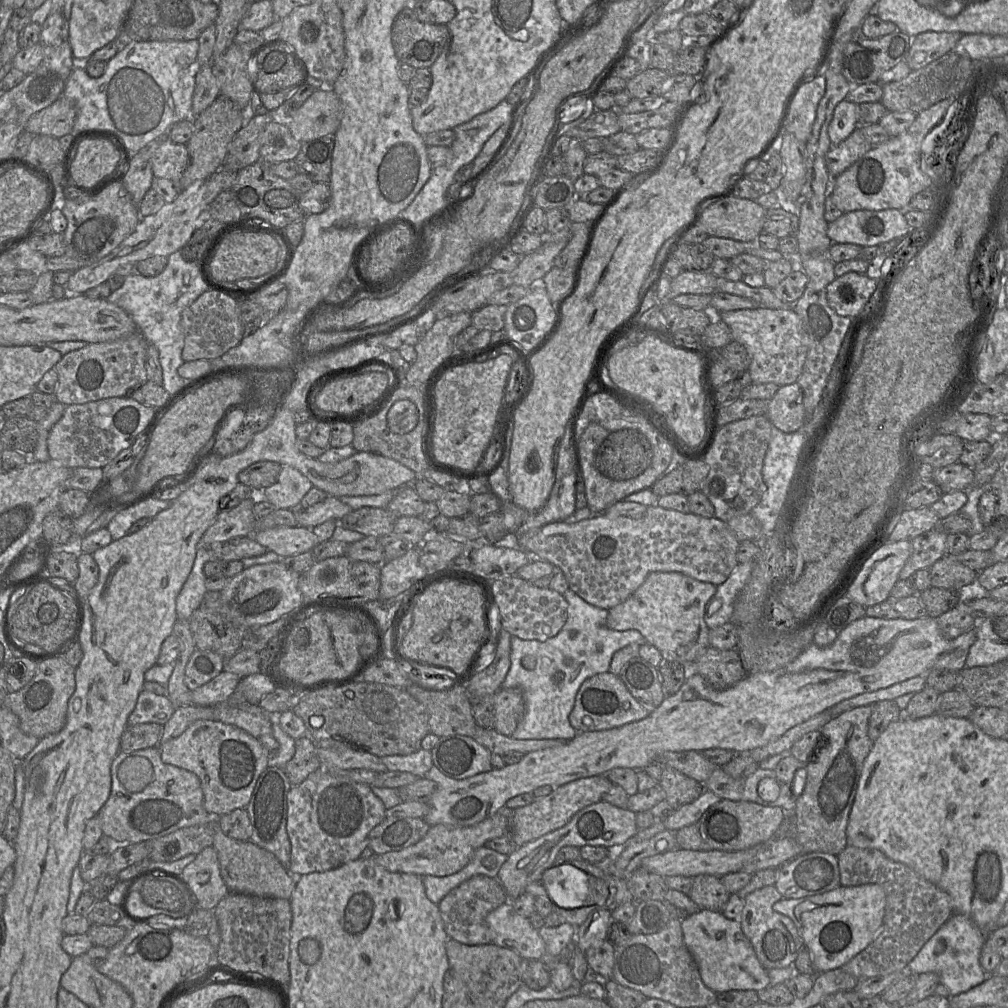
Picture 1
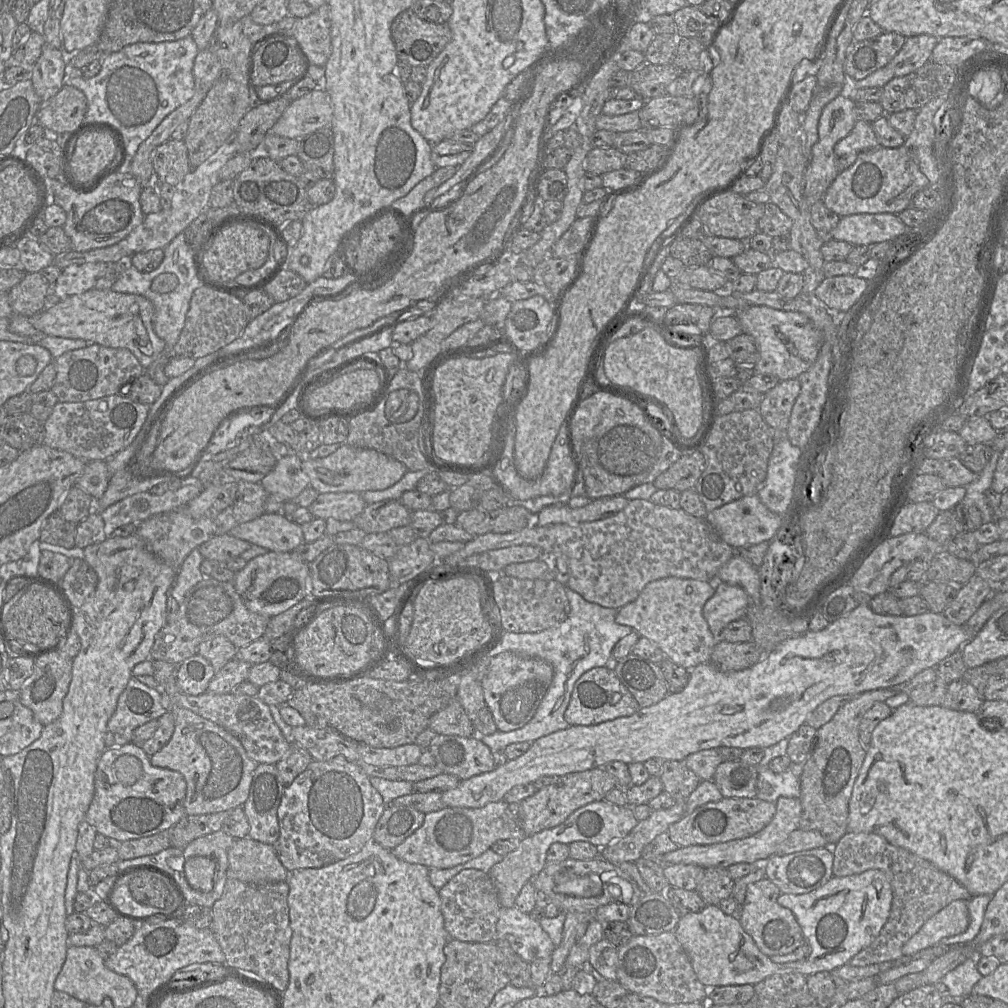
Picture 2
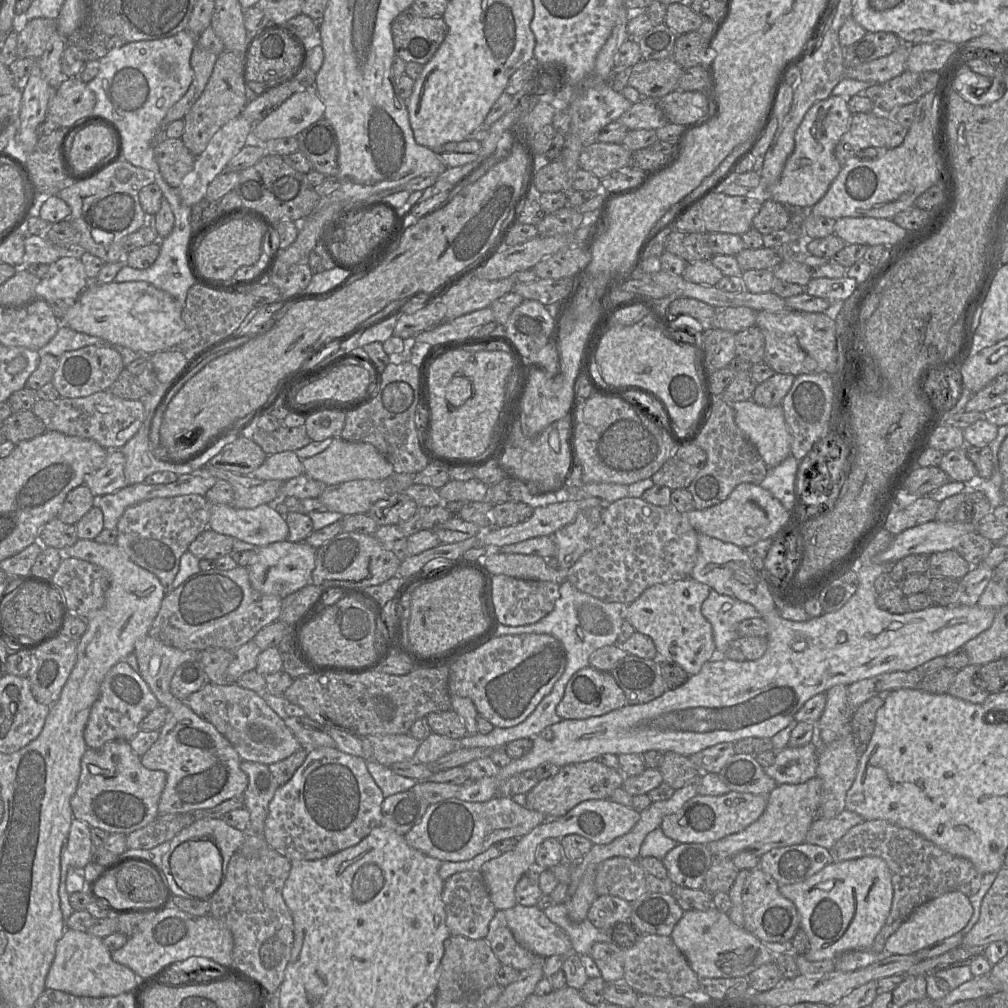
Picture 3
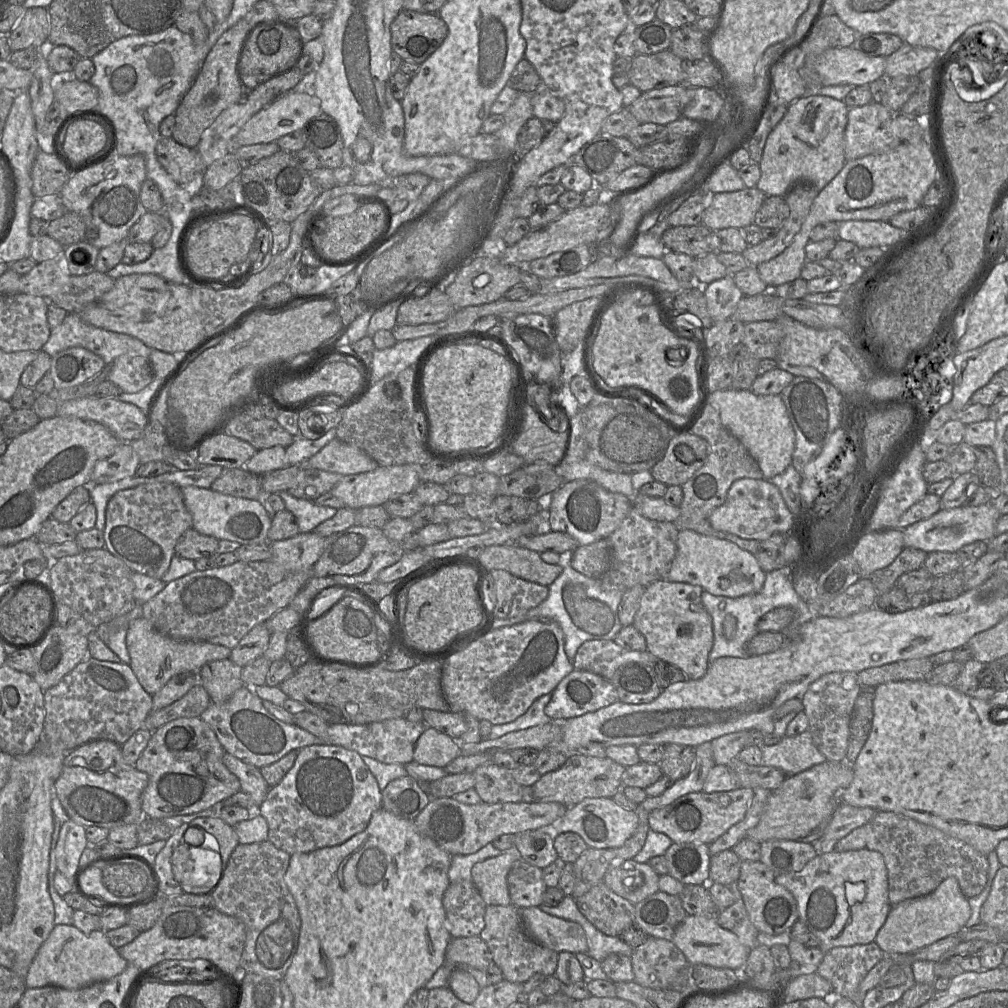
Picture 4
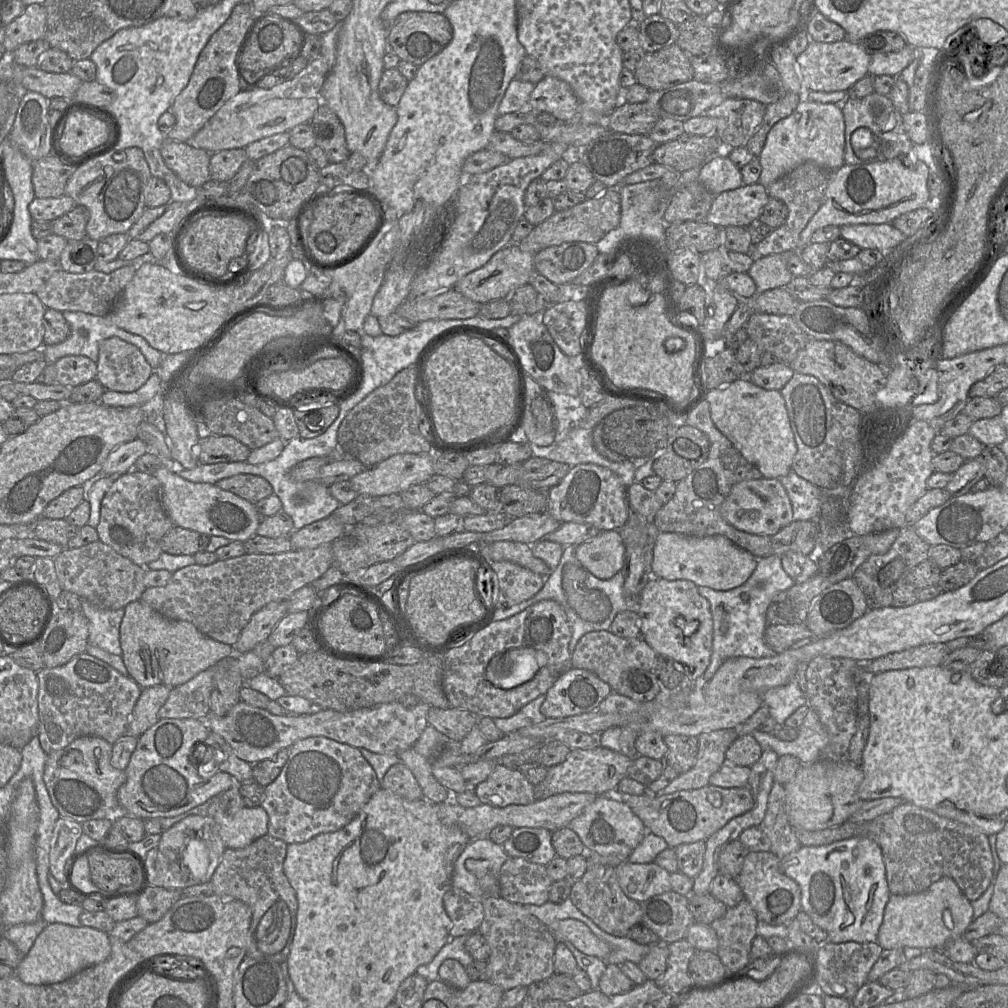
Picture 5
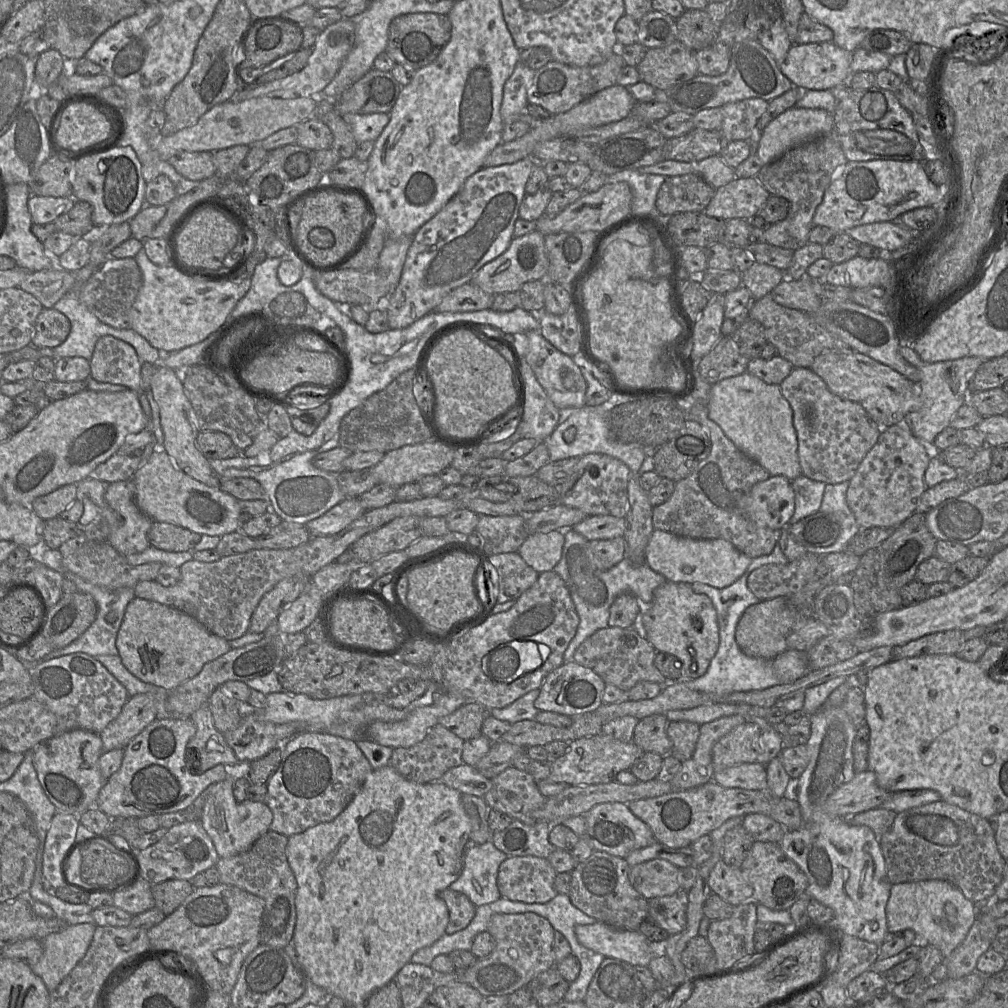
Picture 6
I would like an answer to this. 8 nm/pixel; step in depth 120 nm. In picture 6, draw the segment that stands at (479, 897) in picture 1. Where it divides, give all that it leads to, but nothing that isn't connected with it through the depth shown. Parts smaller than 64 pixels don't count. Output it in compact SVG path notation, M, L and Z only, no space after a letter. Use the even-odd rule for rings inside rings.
M450 888L441 892L441 898L446 903L449 911L446 934L454 934L465 929L475 916L476 906L466 895Z

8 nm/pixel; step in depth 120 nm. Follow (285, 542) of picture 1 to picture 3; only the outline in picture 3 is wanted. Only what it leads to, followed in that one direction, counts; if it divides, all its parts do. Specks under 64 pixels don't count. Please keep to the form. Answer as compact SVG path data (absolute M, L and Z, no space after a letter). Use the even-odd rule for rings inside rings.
M209 504L209 529L256 547L284 541L289 534L286 520L271 505L236 509L226 504Z

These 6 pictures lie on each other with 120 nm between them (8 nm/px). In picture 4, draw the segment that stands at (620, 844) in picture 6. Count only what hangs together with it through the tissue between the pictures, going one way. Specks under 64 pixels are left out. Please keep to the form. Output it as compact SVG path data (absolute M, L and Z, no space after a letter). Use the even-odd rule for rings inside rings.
M586 798L576 805L568 807L564 816L556 819L549 830L558 835L564 832L574 832L580 835L588 847L596 849L615 848L622 846L635 832L639 825L636 811L630 811L613 798Z

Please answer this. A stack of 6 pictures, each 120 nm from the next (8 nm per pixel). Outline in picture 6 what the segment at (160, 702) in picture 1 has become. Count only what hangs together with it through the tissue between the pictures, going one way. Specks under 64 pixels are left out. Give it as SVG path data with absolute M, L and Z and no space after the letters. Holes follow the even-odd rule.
M85 652L40 661L29 671L34 685L33 697L56 716L56 735L74 729L100 734L130 698L126 688L107 668Z

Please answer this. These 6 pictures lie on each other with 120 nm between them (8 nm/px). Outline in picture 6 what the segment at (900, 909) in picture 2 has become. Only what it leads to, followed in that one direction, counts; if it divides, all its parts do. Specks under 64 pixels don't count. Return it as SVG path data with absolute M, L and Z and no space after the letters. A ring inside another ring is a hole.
M942 799L896 814L892 826L878 839L891 885L946 880L973 903L994 899L1007 860L1000 854L992 822Z

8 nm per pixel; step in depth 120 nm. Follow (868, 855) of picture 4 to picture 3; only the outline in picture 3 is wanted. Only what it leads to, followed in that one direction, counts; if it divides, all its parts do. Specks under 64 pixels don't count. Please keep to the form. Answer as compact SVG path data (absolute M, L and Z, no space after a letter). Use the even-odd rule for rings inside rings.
M877 856L831 862L803 882L779 885L780 893L791 900L800 917L800 928L807 934L810 949L805 957L810 961L834 960L851 950L868 950L890 913L893 887L891 873L885 860Z

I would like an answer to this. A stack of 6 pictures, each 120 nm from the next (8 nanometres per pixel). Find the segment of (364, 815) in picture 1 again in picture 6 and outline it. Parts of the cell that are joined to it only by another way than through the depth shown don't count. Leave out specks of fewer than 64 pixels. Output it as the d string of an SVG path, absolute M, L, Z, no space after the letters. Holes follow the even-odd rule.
M324 732L296 734L282 744L280 765L267 782L265 803L273 813L270 830L290 837L318 824L334 820L358 794L373 770L354 740Z

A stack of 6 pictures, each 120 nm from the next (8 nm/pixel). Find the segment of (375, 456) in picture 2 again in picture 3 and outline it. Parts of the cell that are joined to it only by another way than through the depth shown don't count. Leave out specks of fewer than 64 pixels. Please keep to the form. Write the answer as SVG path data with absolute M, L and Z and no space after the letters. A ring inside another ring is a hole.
M335 437L323 452L302 460L304 473L327 486L352 480L383 480L394 474L393 465L370 443L350 442Z

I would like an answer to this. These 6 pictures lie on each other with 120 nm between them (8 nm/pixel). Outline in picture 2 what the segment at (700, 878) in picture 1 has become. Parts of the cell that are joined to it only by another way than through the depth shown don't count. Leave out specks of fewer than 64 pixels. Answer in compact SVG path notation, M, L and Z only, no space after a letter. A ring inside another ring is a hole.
M711 867L705 869L696 891L707 905L718 906L723 899L732 896L734 882L727 868Z

